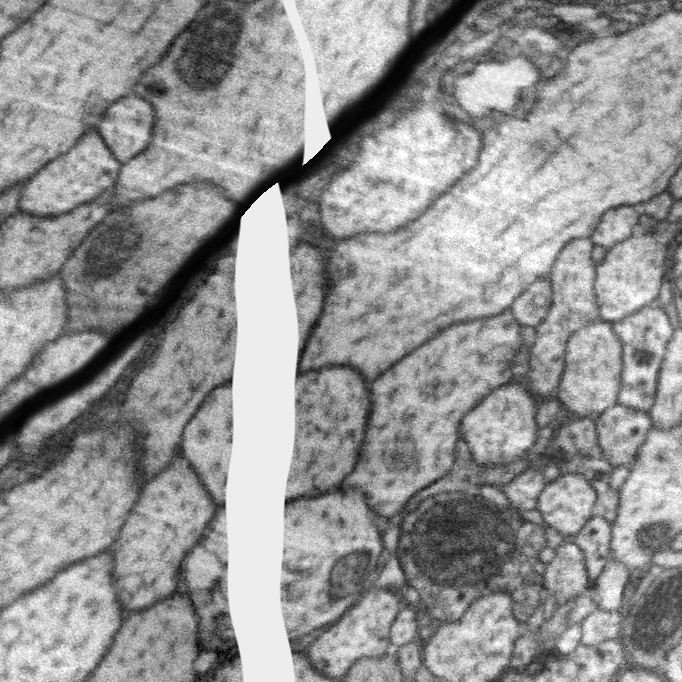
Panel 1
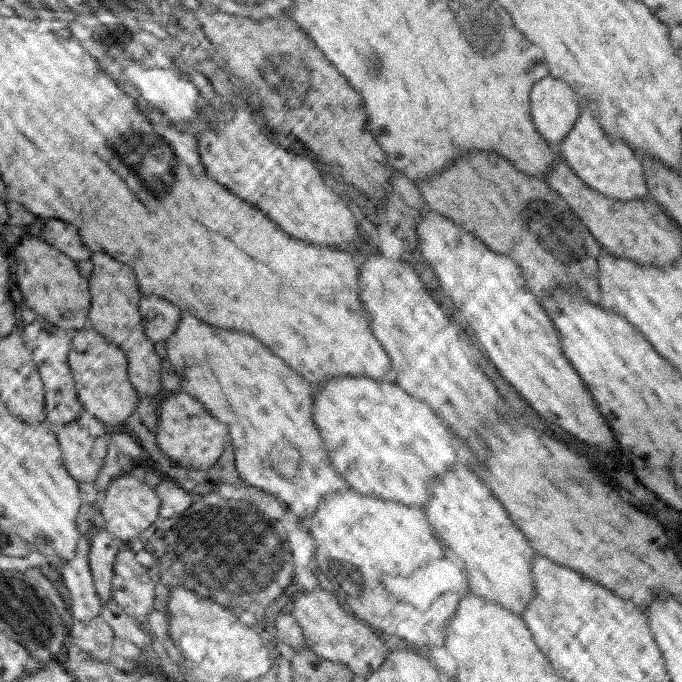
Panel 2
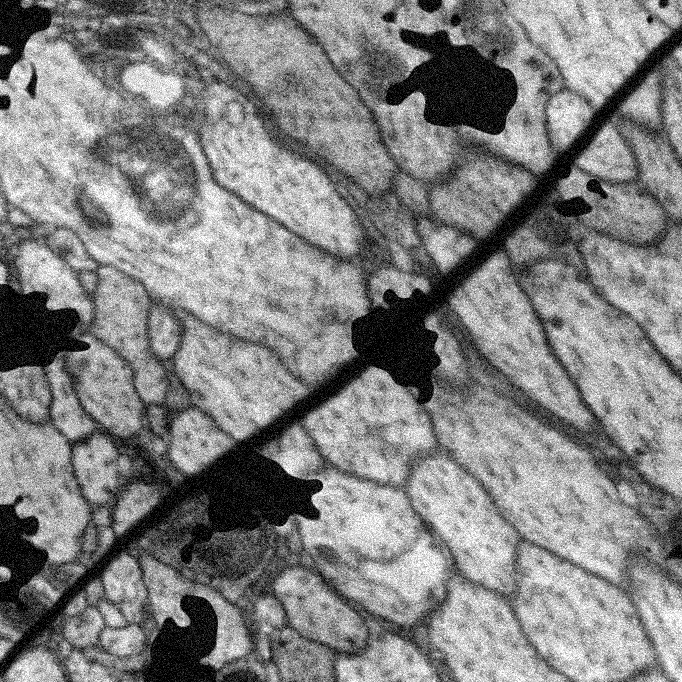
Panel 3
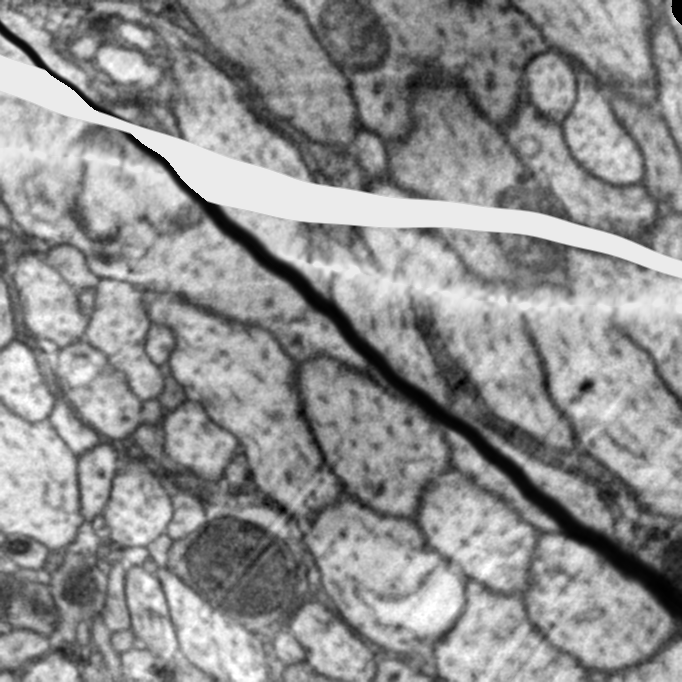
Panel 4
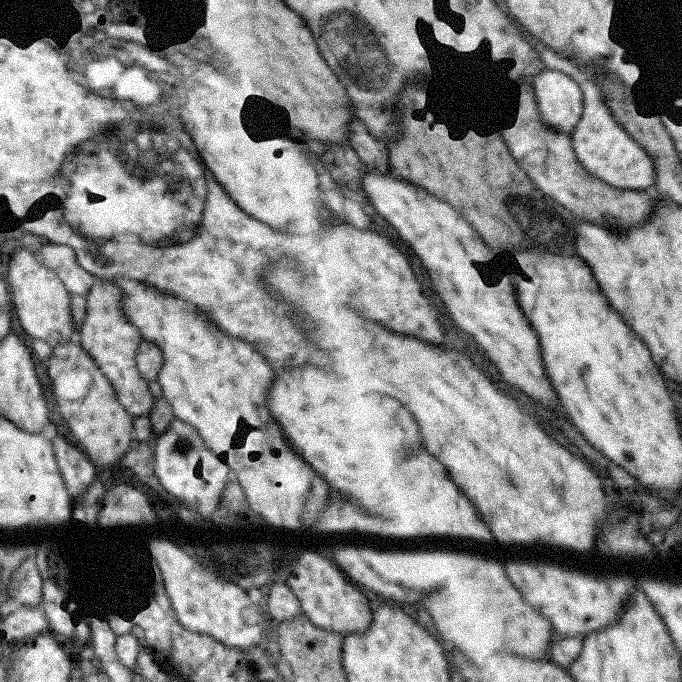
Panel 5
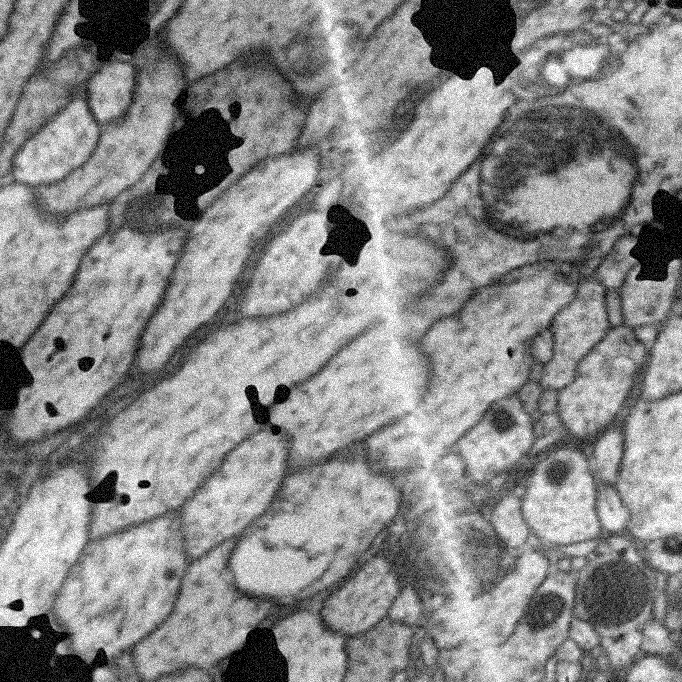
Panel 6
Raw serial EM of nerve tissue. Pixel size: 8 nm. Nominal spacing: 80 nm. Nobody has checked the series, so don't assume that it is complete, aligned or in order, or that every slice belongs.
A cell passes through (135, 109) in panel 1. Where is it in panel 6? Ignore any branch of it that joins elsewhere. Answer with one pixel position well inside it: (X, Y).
(108, 94)

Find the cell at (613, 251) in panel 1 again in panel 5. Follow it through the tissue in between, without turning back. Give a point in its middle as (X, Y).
(43, 304)

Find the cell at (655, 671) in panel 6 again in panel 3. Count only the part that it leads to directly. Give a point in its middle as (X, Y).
(36, 678)

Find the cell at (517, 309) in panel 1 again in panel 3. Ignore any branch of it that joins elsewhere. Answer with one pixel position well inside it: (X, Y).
(165, 330)

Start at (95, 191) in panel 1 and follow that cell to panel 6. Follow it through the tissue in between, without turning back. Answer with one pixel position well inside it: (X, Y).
(62, 145)

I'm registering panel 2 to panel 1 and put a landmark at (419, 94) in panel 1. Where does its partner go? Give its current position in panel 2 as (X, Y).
(246, 117)

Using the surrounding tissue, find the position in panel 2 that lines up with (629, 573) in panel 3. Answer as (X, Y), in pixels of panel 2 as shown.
(632, 577)

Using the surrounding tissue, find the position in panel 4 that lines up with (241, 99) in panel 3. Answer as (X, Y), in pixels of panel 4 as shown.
(221, 82)

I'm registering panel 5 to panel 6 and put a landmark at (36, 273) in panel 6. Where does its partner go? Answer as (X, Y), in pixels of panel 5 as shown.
(638, 279)

